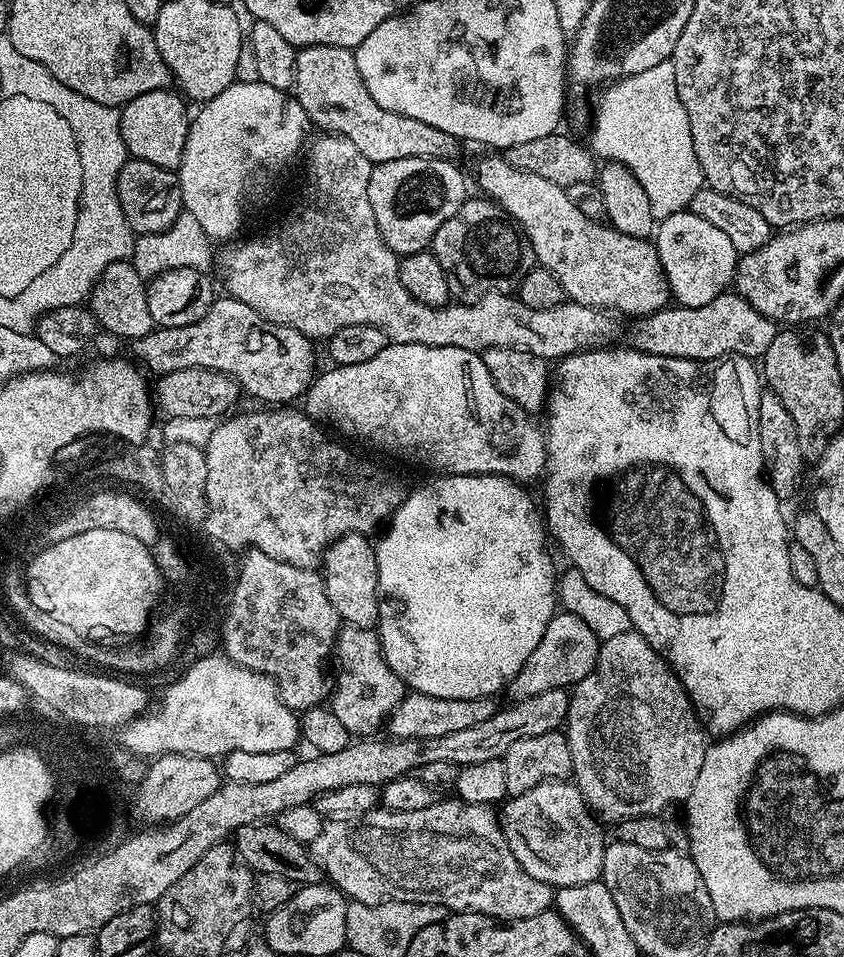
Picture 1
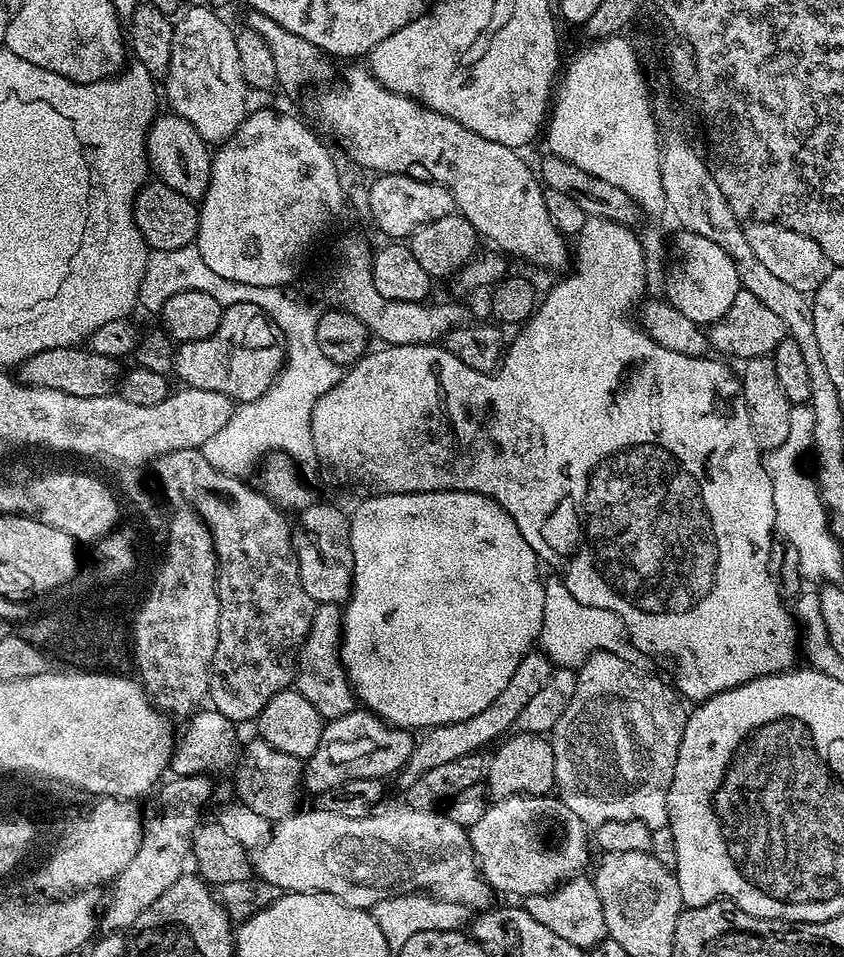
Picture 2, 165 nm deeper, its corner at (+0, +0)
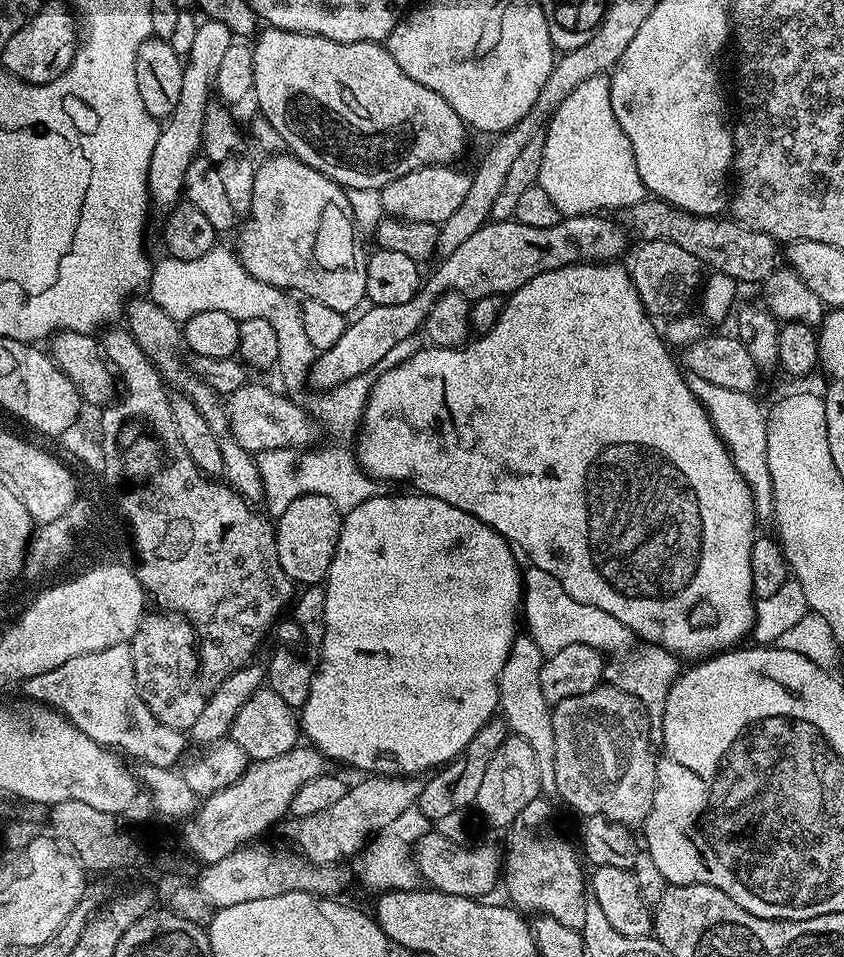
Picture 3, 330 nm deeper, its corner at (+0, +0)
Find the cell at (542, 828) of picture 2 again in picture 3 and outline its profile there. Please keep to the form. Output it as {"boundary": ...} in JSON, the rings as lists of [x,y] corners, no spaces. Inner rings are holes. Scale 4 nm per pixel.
{"boundary":[[[434,830],[427,832],[416,843],[414,859],[416,868],[420,871],[421,881],[429,889],[455,896],[487,897],[487,892],[495,884],[497,887],[502,876],[501,849],[496,849],[492,844],[480,844],[477,848],[467,848],[464,842],[446,838]]]}

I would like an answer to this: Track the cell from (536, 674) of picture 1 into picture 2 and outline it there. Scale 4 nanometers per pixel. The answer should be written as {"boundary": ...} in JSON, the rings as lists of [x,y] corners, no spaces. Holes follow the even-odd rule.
{"boundary":[[[529,650],[522,658],[522,662],[518,662],[518,670],[514,670],[510,682],[506,682],[506,690],[502,690],[502,694],[498,694],[498,698],[494,698],[494,702],[490,702],[486,710],[470,718],[462,718],[462,722],[441,724],[438,728],[427,729],[421,735],[424,737],[416,740],[416,749],[412,751],[399,773],[401,789],[406,790],[415,780],[422,778],[426,770],[434,770],[445,762],[454,762],[454,758],[462,758],[471,752],[480,752],[487,744],[495,745],[501,737],[511,733],[518,718],[518,710],[522,710],[522,706],[526,706],[526,702],[530,702],[530,698],[534,698],[534,694],[538,694],[542,686],[546,686],[553,670],[554,664],[544,652]]]}

